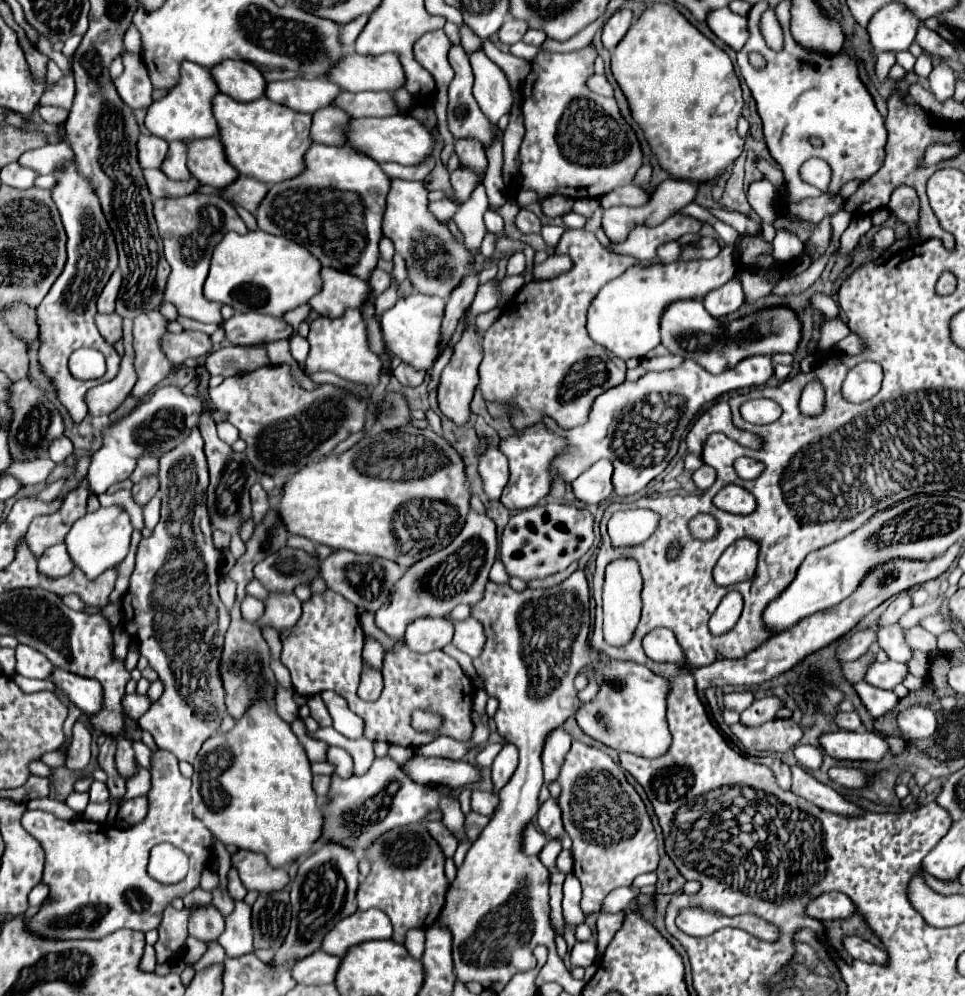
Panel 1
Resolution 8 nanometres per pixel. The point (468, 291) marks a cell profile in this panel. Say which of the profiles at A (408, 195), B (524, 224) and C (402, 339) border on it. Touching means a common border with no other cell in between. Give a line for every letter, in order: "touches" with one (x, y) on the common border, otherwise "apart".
A: touches (459, 284)
B: apart
C: touches (441, 324)

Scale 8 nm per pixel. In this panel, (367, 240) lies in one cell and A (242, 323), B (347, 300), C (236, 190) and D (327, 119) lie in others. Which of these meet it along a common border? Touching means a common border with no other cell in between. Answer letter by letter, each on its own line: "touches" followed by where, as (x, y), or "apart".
A: apart
B: touches (345, 272)
C: touches (261, 201)
D: touches (328, 144)

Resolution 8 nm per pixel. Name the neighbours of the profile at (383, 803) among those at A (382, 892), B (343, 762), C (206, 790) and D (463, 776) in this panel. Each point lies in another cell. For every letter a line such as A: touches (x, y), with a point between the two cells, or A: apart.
A: touches (390, 831)
B: touches (343, 777)
C: touches (323, 821)
D: touches (413, 779)

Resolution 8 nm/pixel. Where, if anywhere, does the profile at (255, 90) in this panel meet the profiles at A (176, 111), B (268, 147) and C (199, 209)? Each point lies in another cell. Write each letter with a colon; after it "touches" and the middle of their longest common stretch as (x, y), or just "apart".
A: touches (215, 80)
B: touches (239, 100)
C: apart

